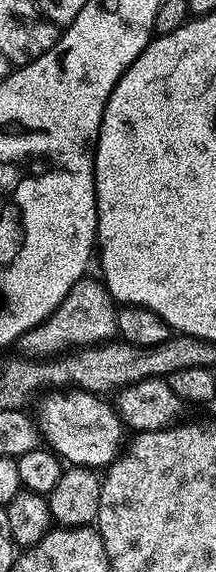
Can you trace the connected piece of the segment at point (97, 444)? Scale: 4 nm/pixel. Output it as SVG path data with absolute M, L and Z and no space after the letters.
M57 388L41 402L41 407L35 413L35 421L40 437L47 441L48 449L52 450L58 458L75 466L87 466L92 468L105 468L117 457L122 449L121 430L123 423L118 418L118 413L112 405L108 406L104 397L90 392L90 390L78 390L76 388Z

